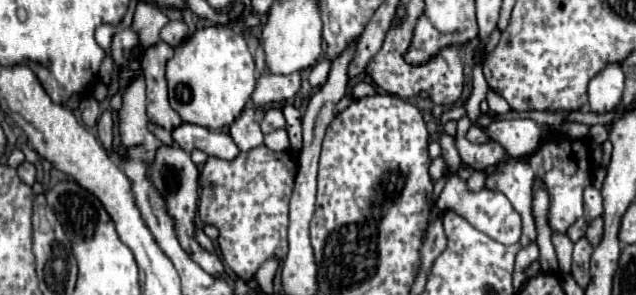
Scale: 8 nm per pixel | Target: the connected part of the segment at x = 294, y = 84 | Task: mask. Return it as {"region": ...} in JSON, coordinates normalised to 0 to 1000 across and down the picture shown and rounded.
{"region":[[[414,247],[404,268],[395,336],[401,342],[401,356],[410,356],[410,363],[439,356],[439,349],[448,349],[458,329],[464,329],[470,302],[473,302],[470,247],[458,247],[458,254]]]}

